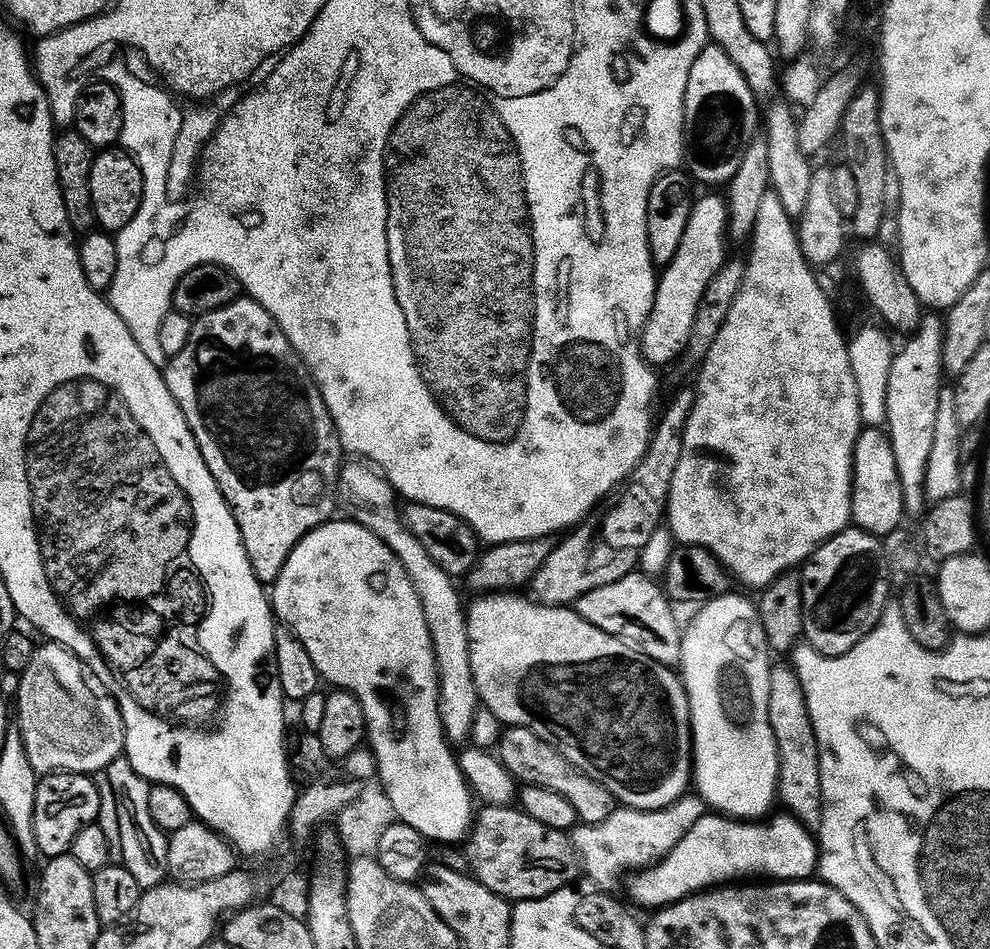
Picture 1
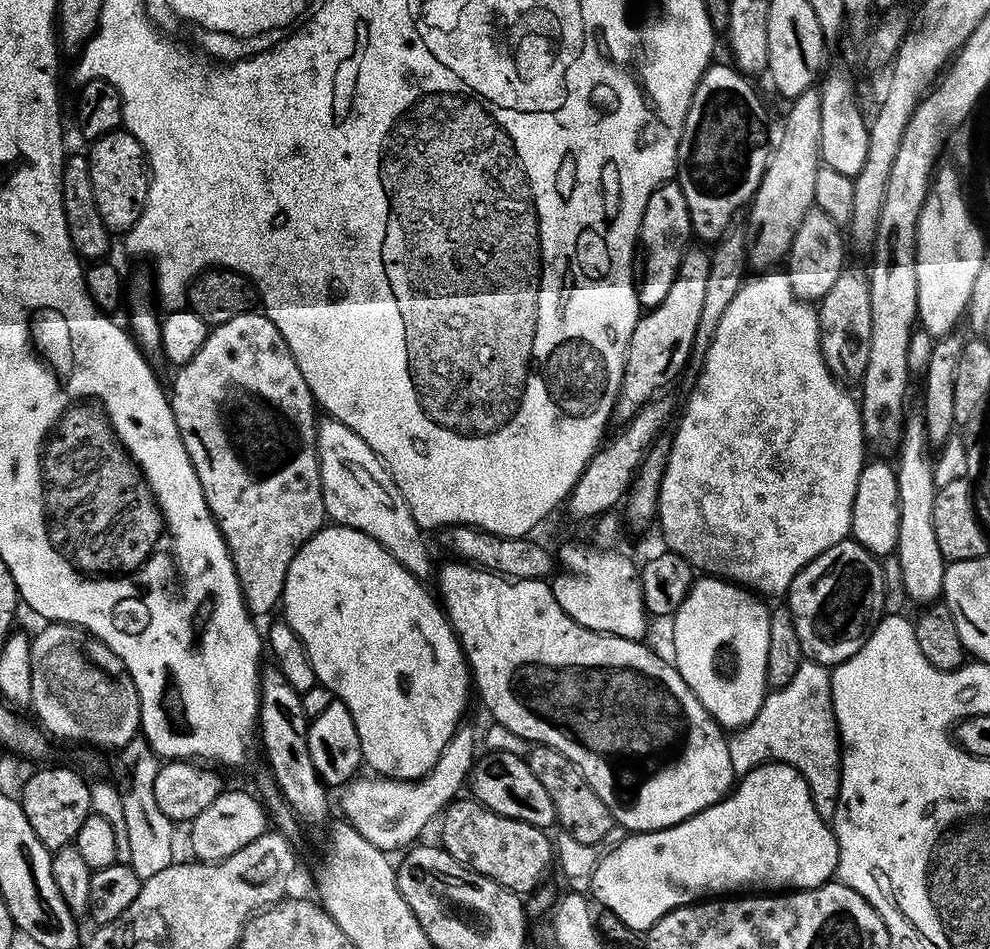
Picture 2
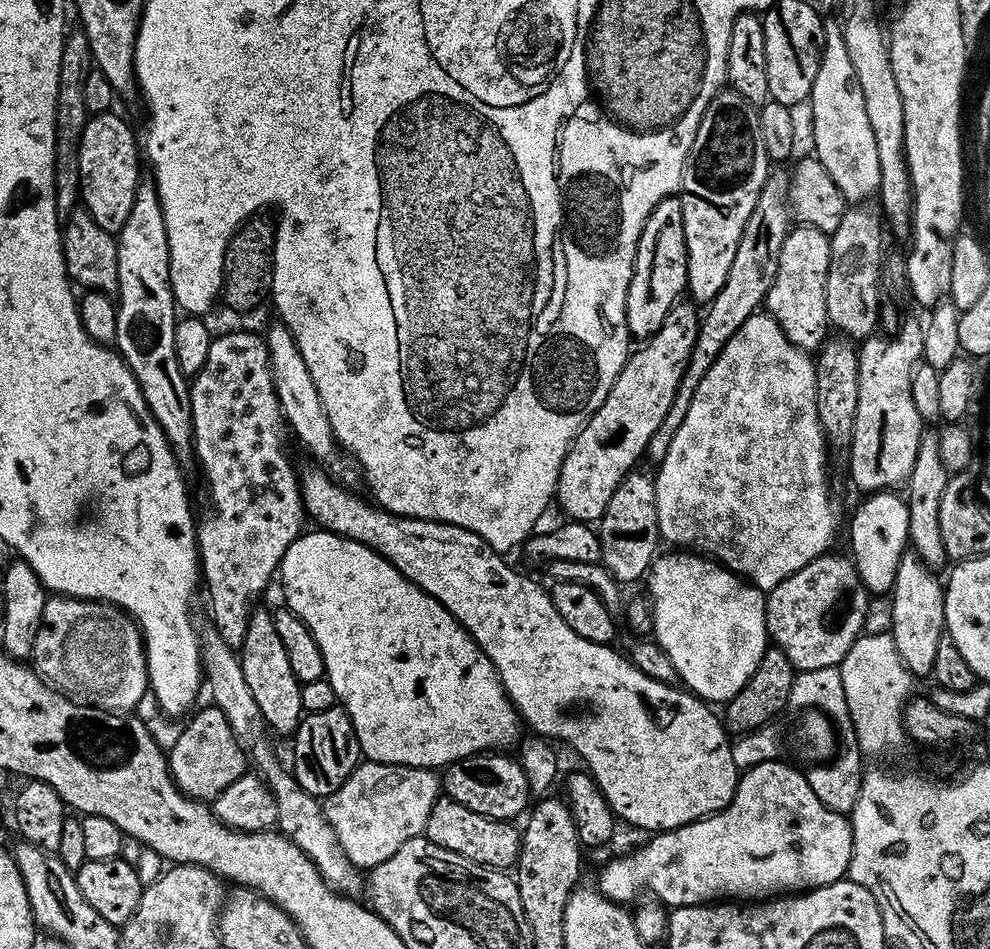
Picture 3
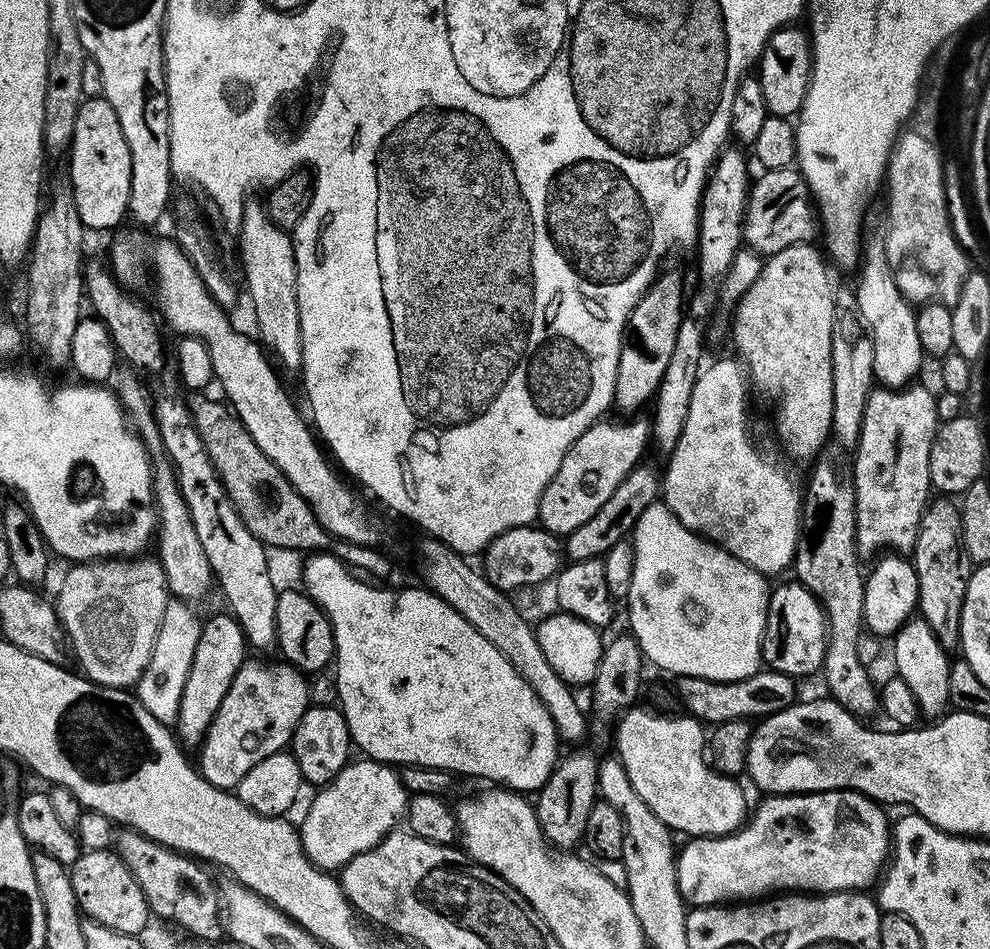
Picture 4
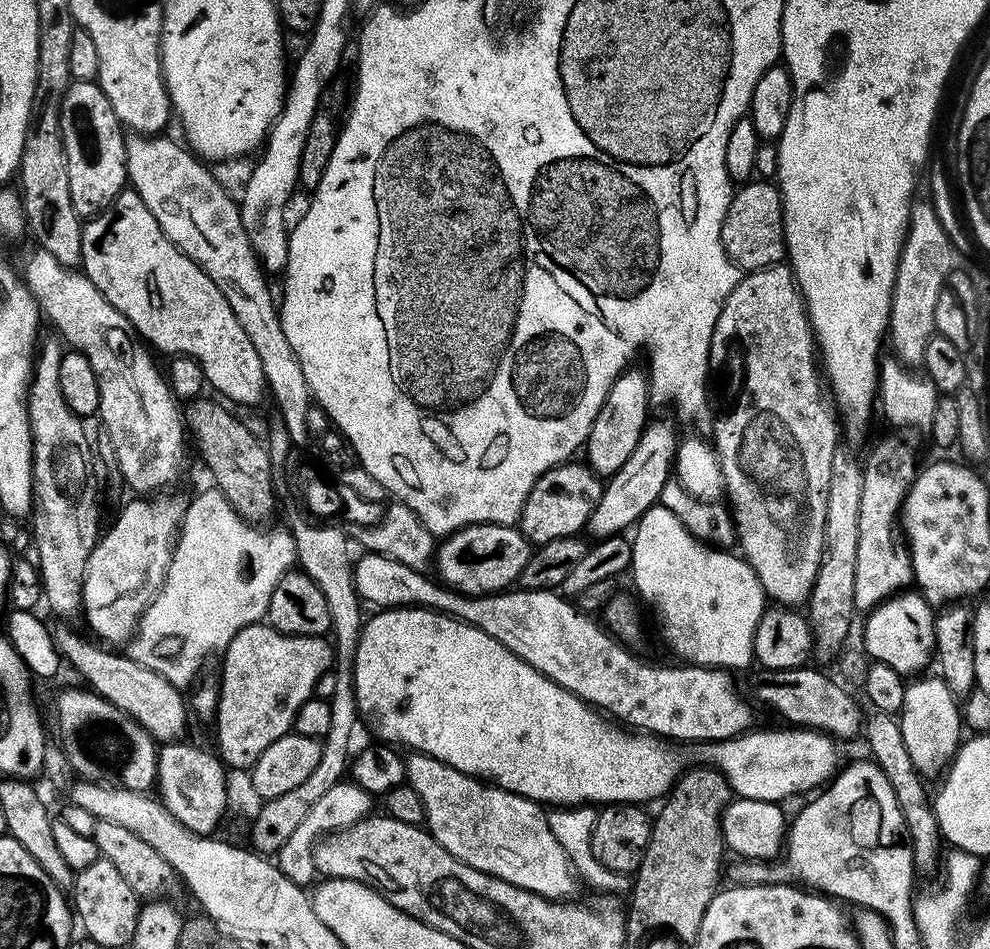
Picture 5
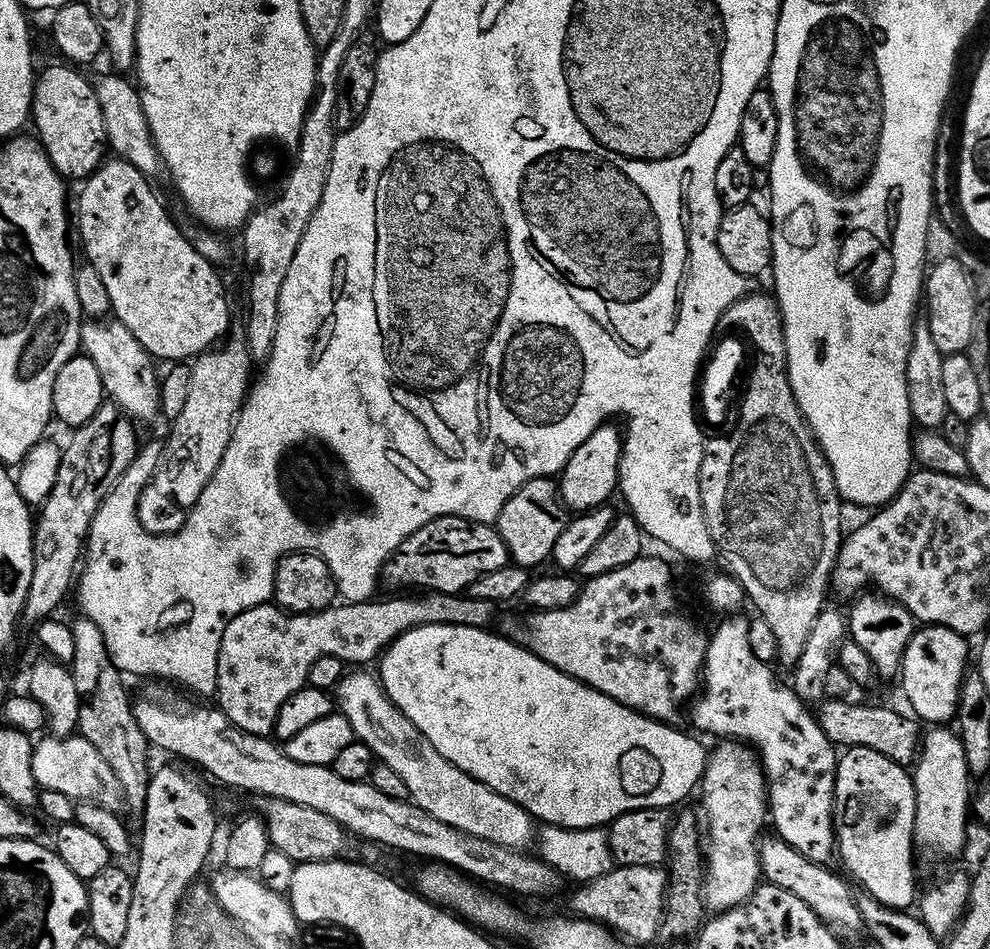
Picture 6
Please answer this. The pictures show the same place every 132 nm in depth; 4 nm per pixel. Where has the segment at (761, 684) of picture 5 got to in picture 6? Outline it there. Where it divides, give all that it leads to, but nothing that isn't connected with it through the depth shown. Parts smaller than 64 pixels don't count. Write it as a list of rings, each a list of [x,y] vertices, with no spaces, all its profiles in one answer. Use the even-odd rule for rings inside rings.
[[[825,699],[820,705],[816,717],[823,732],[837,746],[844,748],[859,748],[862,746],[874,752],[875,755],[894,761],[904,767],[911,767],[919,755],[922,742],[922,730],[919,721],[906,717],[890,708],[860,704],[849,700]]]

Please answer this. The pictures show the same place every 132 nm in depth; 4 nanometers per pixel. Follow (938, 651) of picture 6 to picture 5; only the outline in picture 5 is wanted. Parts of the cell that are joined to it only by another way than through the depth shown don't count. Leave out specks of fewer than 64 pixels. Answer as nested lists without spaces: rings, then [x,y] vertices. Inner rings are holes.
[[[905,590],[867,613],[862,647],[875,663],[890,666],[890,670],[898,670],[898,674],[905,678],[915,677],[927,669],[924,668],[927,664],[929,667],[933,663],[936,617],[933,605],[928,604],[919,591]]]

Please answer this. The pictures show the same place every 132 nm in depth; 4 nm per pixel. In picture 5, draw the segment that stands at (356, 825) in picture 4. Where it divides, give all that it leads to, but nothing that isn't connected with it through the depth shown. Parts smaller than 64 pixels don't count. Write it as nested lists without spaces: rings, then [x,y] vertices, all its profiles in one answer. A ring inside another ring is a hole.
[[[341,782],[330,786],[330,790],[326,790],[326,794],[322,794],[322,798],[314,802],[314,806],[310,806],[306,818],[302,818],[302,823],[294,829],[294,834],[290,834],[290,839],[280,847],[278,867],[282,870],[282,874],[286,874],[286,878],[290,878],[290,882],[295,884],[308,886],[310,883],[311,885],[318,876],[314,866],[317,840],[335,829],[349,828],[354,822],[363,820],[373,811],[372,804],[374,804],[374,797],[366,790],[362,790],[362,786],[351,782]]]

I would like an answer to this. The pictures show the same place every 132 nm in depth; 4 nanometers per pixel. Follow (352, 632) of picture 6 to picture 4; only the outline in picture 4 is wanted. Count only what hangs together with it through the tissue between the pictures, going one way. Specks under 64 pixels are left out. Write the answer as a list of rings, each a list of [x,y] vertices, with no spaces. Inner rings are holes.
[[[245,659],[242,667],[234,674],[234,682],[222,698],[219,710],[212,716],[212,723],[208,725],[208,735],[198,748],[198,771],[215,788],[235,789],[236,784],[242,782],[242,778],[246,778],[246,774],[250,774],[254,766],[258,766],[258,762],[270,758],[275,752],[285,751],[291,745],[294,730],[302,714],[310,706],[310,680],[294,665],[279,663],[267,664],[264,660]]]

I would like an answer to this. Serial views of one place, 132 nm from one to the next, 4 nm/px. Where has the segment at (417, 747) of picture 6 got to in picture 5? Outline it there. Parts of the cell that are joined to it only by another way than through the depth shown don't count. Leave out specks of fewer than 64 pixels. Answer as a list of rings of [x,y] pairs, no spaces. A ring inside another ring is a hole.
[[[412,752],[404,765],[407,784],[418,794],[418,798],[422,798],[427,831],[444,849],[454,854],[454,858],[466,862],[466,866],[474,866],[474,870],[502,878],[547,900],[563,901],[575,897],[572,895],[576,892],[578,877],[562,846],[558,846],[558,838],[550,834],[545,809],[537,801],[477,780],[475,776],[462,774],[424,752]]]

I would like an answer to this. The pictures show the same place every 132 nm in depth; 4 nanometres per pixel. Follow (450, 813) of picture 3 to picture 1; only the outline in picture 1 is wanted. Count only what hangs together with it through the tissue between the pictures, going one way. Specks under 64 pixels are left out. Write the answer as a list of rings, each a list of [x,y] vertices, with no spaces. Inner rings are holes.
[[[484,804],[475,809],[472,826],[468,829],[462,851],[468,859],[471,875],[475,876],[478,882],[482,882],[482,886],[494,890],[494,894],[509,902],[542,898],[562,886],[573,883],[581,871],[580,860],[568,832],[542,826],[538,818],[526,814],[519,807],[507,804]]]

